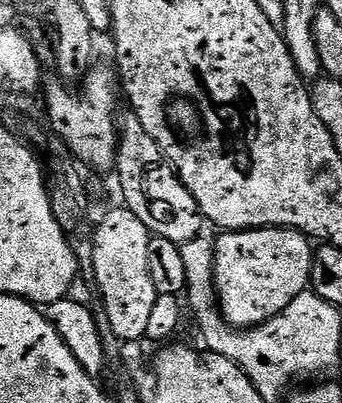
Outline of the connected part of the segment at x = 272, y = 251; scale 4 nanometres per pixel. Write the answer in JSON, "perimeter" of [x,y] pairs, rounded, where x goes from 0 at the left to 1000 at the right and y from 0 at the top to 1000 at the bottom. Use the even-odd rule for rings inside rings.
{"perimeter":[[[699,568],[658,573],[623,610],[635,754],[667,806],[743,816],[810,787],[906,715],[918,610],[865,568]]]}

